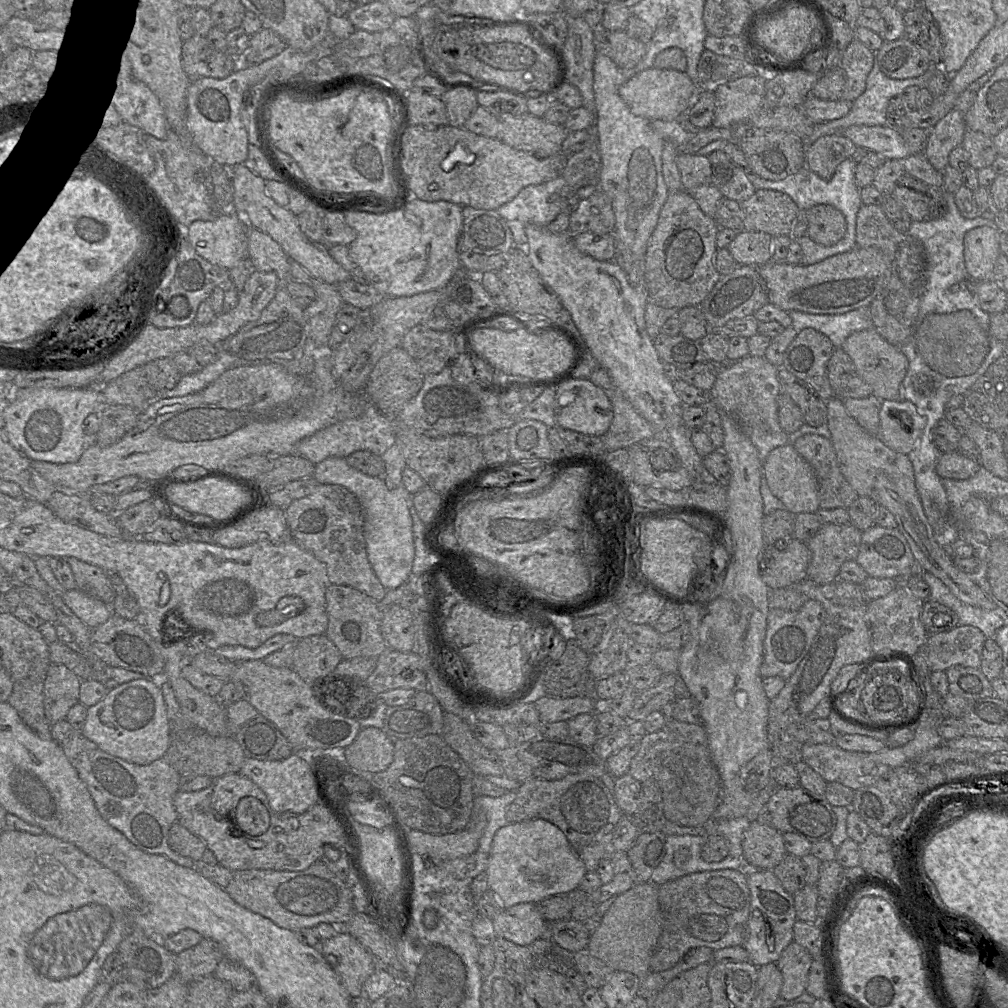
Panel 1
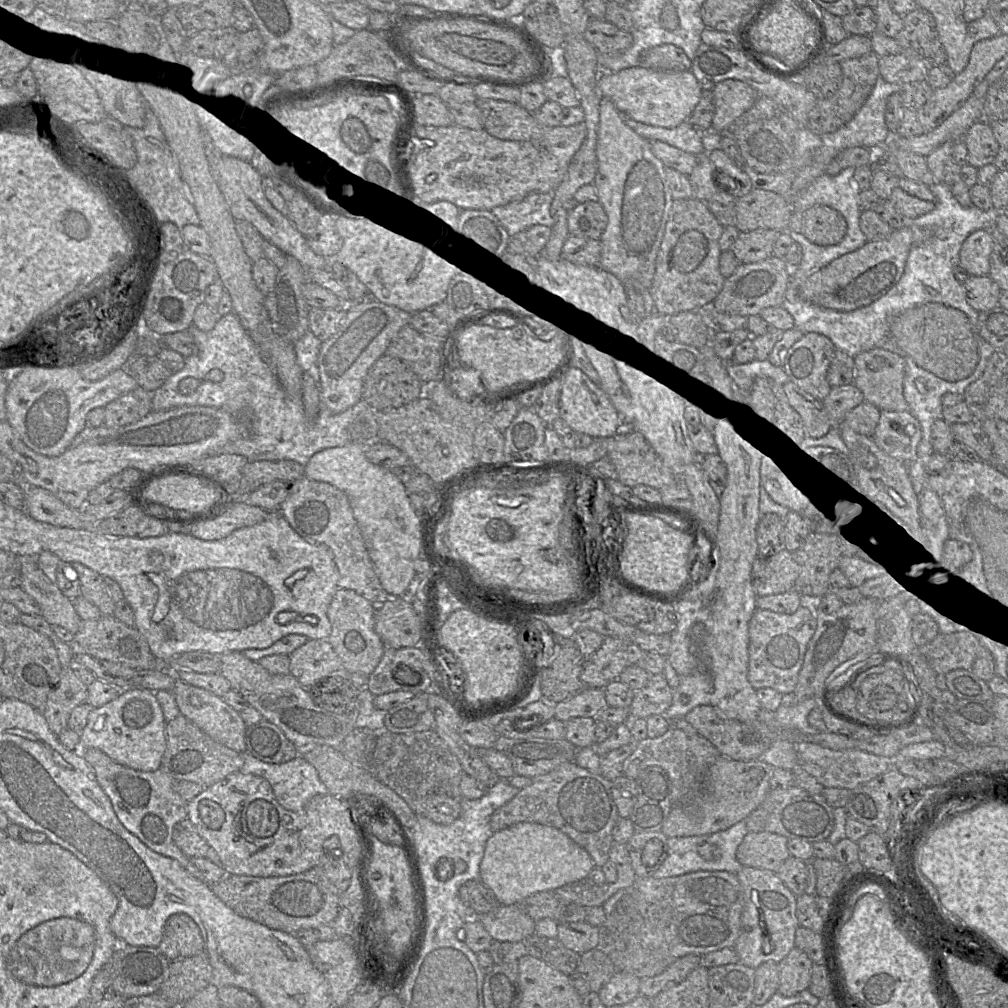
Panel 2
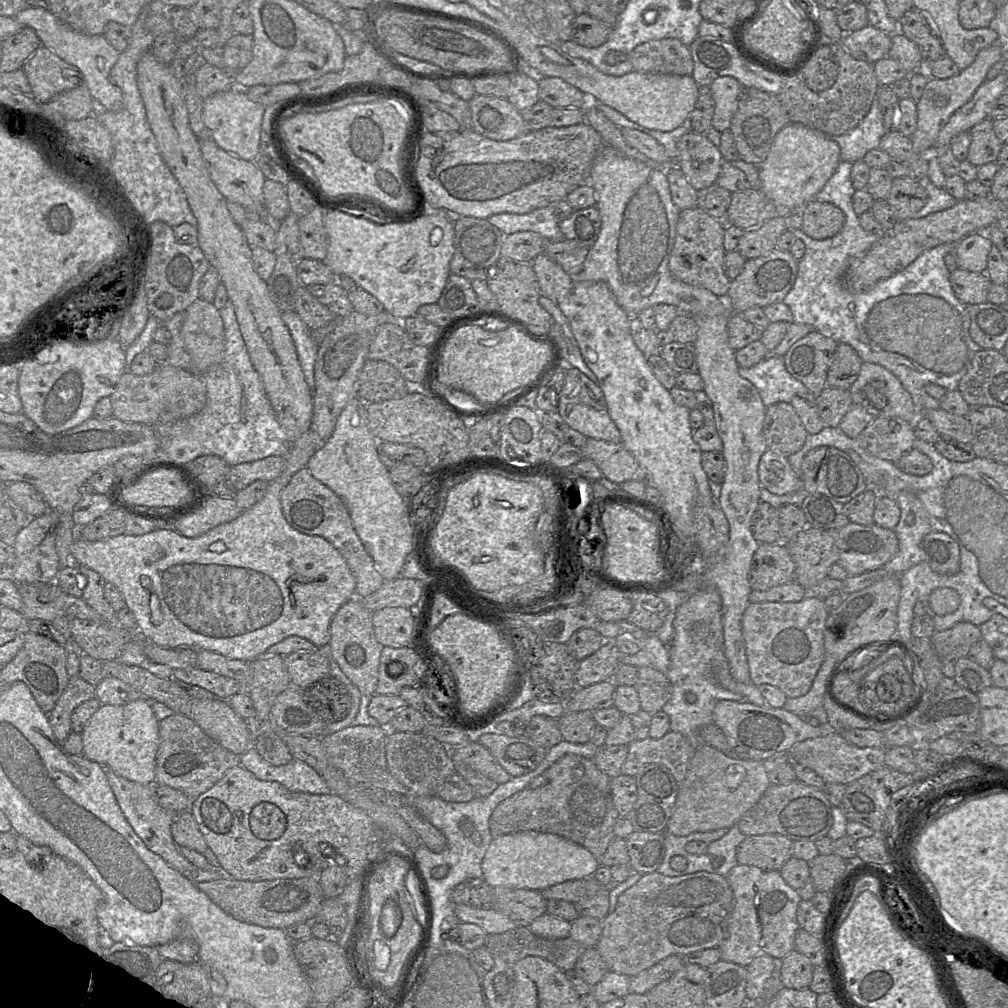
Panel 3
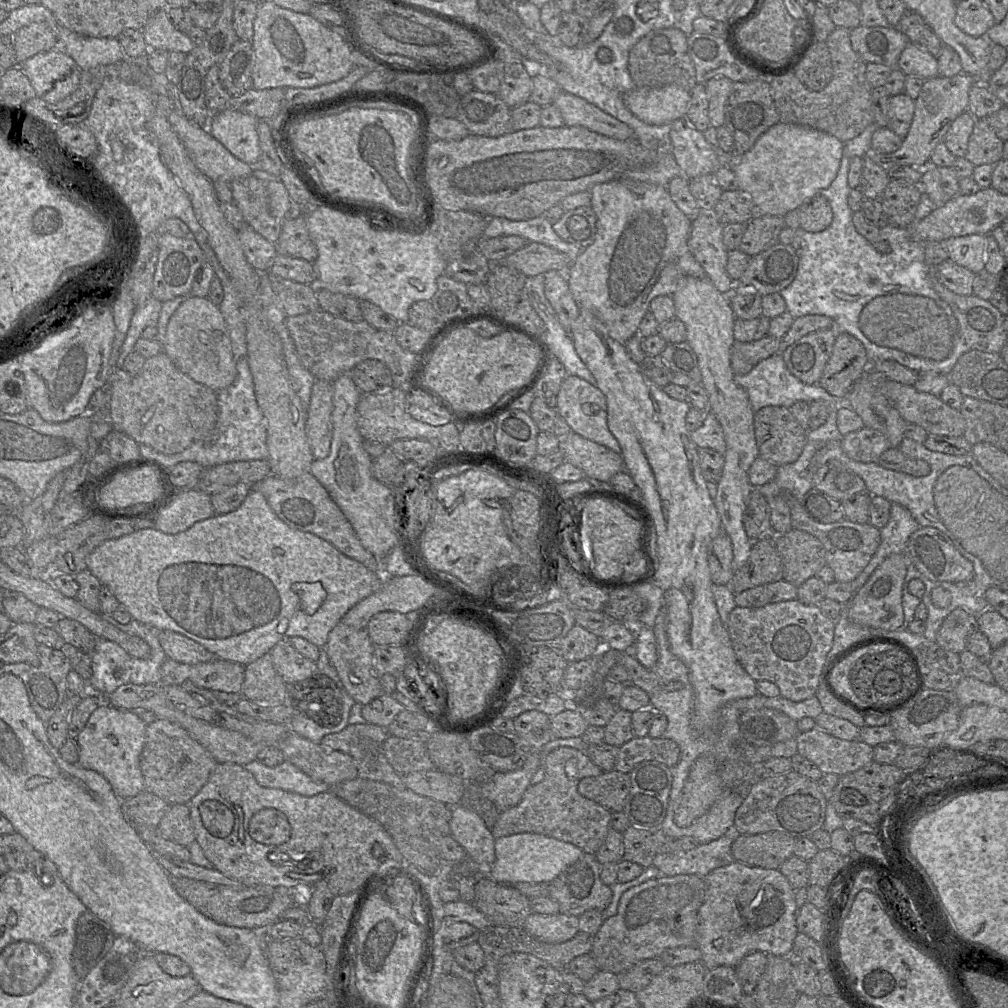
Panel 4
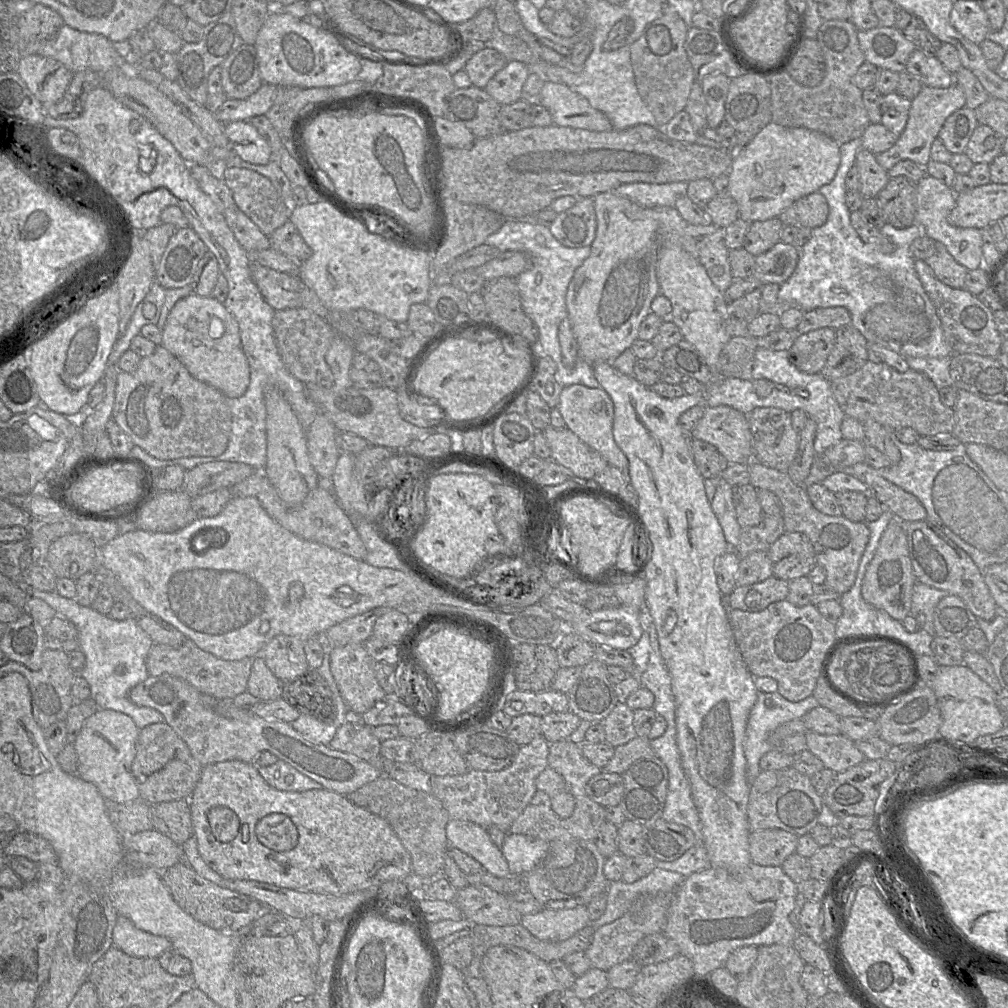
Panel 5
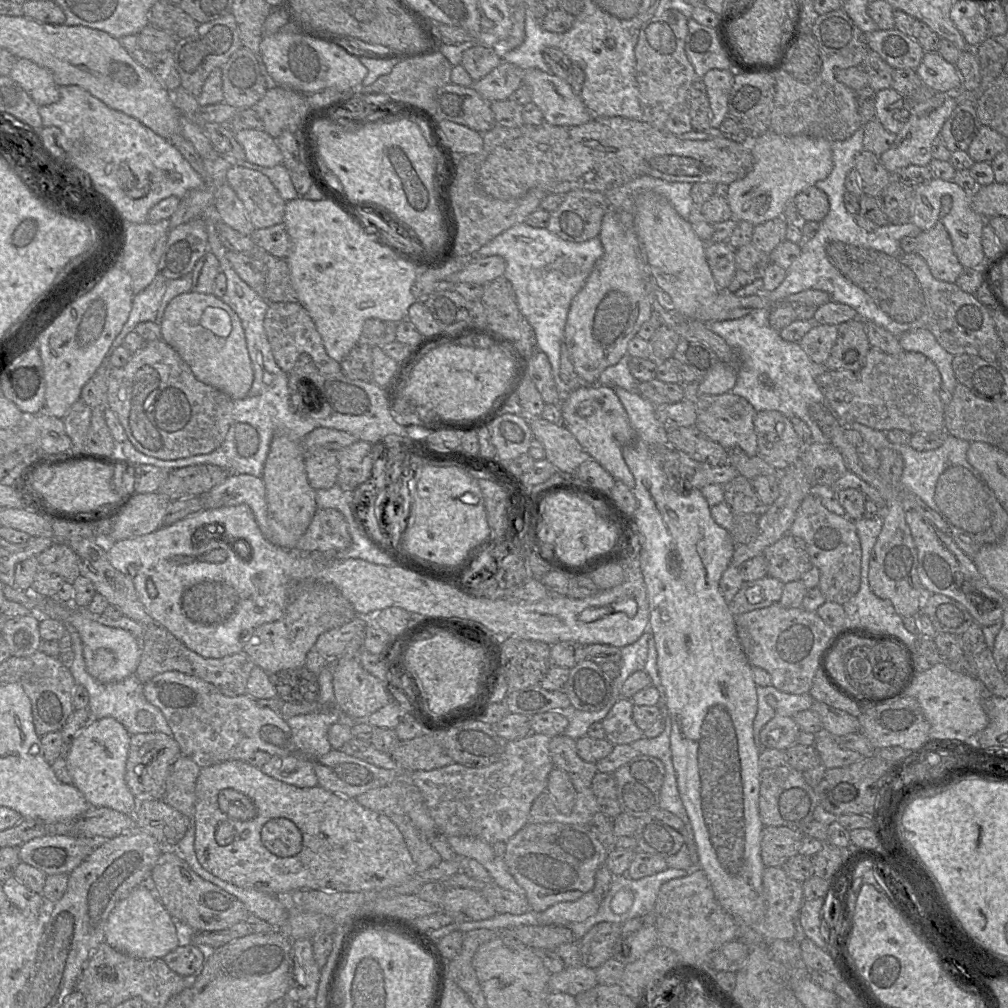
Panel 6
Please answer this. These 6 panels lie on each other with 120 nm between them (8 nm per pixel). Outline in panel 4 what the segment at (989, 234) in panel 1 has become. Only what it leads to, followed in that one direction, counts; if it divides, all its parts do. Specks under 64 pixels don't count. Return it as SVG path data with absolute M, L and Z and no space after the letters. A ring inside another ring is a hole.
M973 234L949 238L943 242L949 259L977 274L985 270L986 235Z

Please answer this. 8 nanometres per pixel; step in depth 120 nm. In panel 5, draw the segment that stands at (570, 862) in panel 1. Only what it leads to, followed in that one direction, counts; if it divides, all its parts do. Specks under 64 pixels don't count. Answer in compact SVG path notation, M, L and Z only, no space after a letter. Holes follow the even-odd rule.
M508 833L501 847L510 875L520 876L533 870L547 855L549 842L521 834Z

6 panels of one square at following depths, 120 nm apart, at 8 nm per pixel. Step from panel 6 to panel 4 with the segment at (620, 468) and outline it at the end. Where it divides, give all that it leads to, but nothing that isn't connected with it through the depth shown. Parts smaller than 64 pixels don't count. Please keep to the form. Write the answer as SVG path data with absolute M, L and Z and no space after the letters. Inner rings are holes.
M567 375L560 385L556 400L555 410L566 421L572 432L621 454L617 439L608 429L605 396L597 386L592 386L578 376Z

